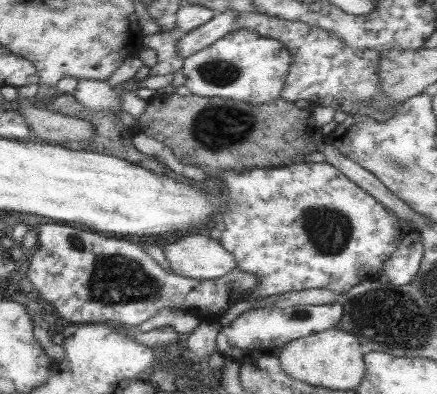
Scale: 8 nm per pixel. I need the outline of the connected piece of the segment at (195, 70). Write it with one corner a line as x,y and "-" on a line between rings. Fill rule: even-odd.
238,29
184,58
179,72
184,76
183,86
191,95
224,97
250,105
262,105
278,99
290,61
290,54
280,42
260,37
247,29

